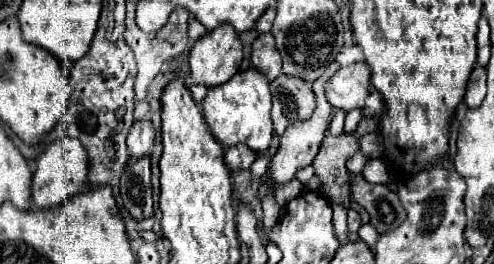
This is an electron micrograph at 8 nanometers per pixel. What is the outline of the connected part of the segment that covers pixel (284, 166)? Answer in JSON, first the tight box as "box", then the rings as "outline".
{"box":[269,63,339,185],"outline":[[[335,63],[333,67],[329,67],[327,69],[327,73],[325,75],[321,75],[315,83],[313,83],[313,93],[315,93],[315,101],[317,101],[317,107],[315,107],[315,113],[313,113],[313,117],[309,117],[309,119],[305,119],[305,121],[295,121],[293,125],[289,125],[289,129],[285,131],[285,135],[281,137],[281,145],[279,145],[279,151],[277,151],[277,155],[271,159],[271,167],[269,167],[269,173],[271,173],[271,177],[279,183],[279,185],[285,185],[287,181],[291,181],[293,177],[295,177],[295,171],[297,169],[301,169],[301,167],[307,167],[307,165],[311,165],[311,161],[315,159],[315,155],[319,153],[319,149],[321,149],[321,143],[323,143],[323,139],[325,139],[325,131],[327,131],[327,127],[329,127],[329,121],[331,121],[331,113],[333,113],[333,107],[329,105],[329,101],[325,99],[325,91],[323,91],[323,85],[325,85],[325,81],[335,73],[339,69],[339,65]]]}

